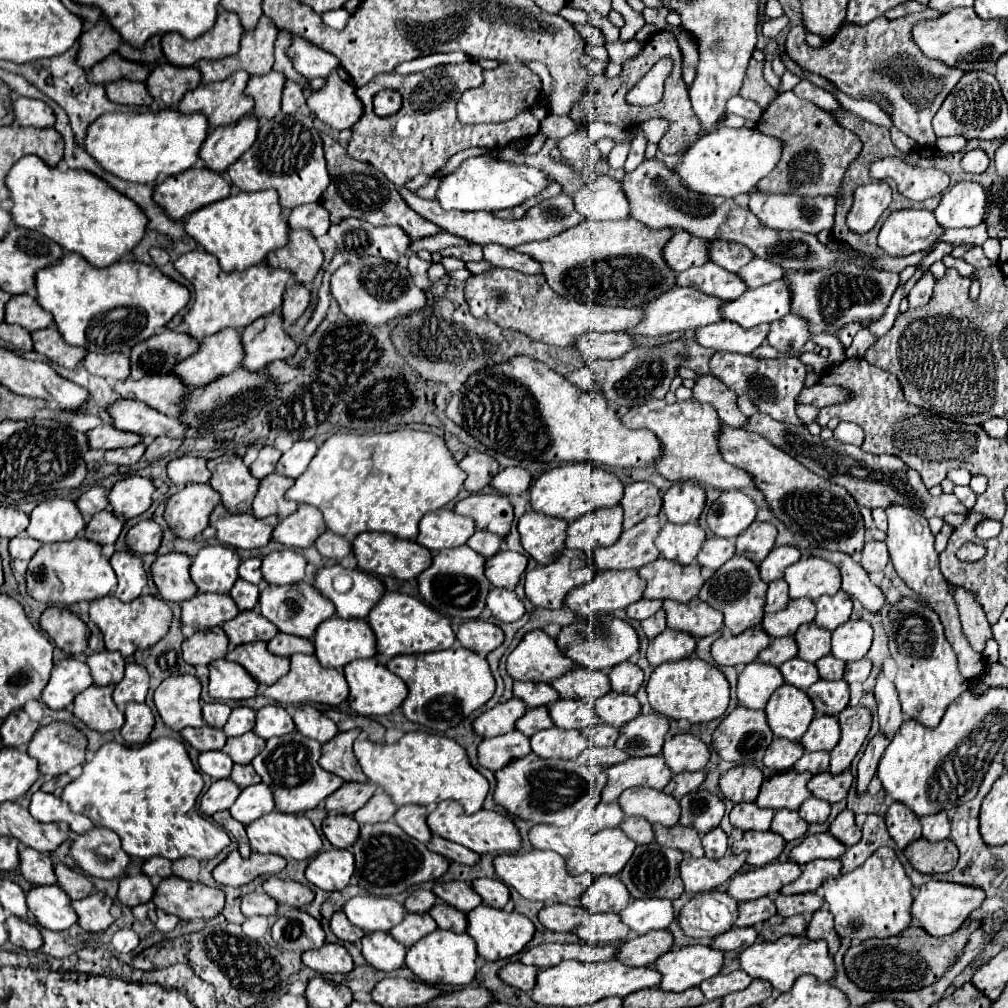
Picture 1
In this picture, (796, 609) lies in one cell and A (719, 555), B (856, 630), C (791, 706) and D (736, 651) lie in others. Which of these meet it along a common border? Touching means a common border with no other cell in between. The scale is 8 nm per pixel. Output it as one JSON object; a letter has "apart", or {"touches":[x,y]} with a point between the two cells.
{"A":"apart","B":"apart","C":"apart","D":{"touches":[765,631]}}

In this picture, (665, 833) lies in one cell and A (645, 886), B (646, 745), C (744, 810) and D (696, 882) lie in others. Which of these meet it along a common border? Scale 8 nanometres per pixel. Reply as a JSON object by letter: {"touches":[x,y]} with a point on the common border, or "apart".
{"A":{"touches":[668,846]},"B":"apart","C":"apart","D":{"touches":[692,855]}}

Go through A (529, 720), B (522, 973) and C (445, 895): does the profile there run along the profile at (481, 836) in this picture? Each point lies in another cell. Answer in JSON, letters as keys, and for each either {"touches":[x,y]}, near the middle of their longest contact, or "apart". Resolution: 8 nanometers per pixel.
{"A":"apart","B":"apart","C":"apart"}

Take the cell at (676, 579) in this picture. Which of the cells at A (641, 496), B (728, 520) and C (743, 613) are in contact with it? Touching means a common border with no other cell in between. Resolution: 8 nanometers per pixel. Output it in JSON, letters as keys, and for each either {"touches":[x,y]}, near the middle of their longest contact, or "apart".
{"A":"apart","B":"apart","C":{"touches":[700,589]}}

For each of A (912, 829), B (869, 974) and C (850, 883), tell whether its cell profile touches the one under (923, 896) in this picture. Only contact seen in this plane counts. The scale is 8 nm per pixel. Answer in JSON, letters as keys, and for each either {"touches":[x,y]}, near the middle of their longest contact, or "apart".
{"A":"apart","B":{"touches":[934,935]},"C":{"touches":[911,906]}}

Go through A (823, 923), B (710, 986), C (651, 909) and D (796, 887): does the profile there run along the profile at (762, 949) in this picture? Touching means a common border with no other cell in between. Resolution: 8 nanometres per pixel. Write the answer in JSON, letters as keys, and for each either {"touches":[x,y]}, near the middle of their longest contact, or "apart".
{"A":{"touches":[820,939]},"B":{"touches":[746,974]},"C":"apart","D":"apart"}

